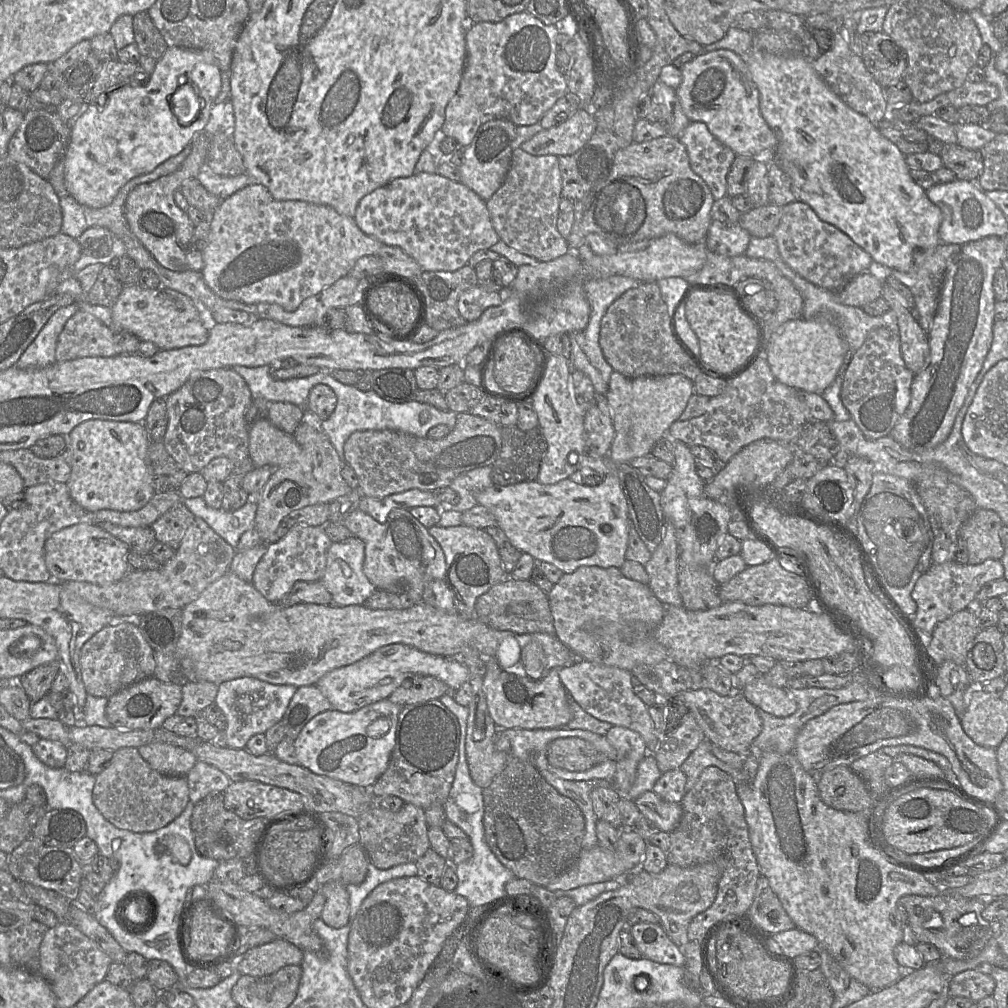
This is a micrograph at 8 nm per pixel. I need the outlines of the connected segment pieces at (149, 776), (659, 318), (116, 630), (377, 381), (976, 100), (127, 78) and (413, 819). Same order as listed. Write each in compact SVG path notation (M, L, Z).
M133 747L114 752L110 764L95 778L92 791L95 807L115 827L134 833L153 832L167 826L184 811L190 799L185 776L170 777L158 773L140 756L138 749Z
M655 281L641 283L638 287L627 290L609 306L601 320L599 343L608 364L614 371L628 378L682 374L694 382L700 374L695 361L673 338L667 306Z
M133 622L107 626L95 633L82 647L80 669L87 695L110 698L120 690L153 677L153 650Z
M409 368L374 370L372 389L389 402L405 403L414 400L418 389L414 370Z
M967 81L959 88L946 93L950 105L960 109L966 105L987 106L999 96L998 88L987 81L973 83Z
M119 60L102 62L96 80L84 98L84 103L90 105L100 99L107 92L121 86L143 86L149 79L148 74L141 65L124 63Z
M405 803L398 812L372 806L358 818L358 826L359 844L365 849L374 866L380 870L416 863L431 847L425 810L410 803Z

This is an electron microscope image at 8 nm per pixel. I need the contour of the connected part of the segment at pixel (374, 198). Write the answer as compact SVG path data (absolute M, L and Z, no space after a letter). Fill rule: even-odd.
M438 173L397 178L373 190L359 201L353 219L366 235L404 250L423 271L456 271L474 253L500 241L486 202L463 183Z

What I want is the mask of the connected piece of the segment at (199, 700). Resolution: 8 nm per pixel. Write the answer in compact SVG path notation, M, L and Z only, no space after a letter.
M210 682L182 683L182 700L176 715L183 717L196 717L207 706L215 703L218 685Z

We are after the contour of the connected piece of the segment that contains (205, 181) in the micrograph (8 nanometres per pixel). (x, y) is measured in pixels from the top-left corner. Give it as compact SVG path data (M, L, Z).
M205 167L200 170L196 178L208 192L222 200L248 185L258 183L247 173L237 176L221 176Z

